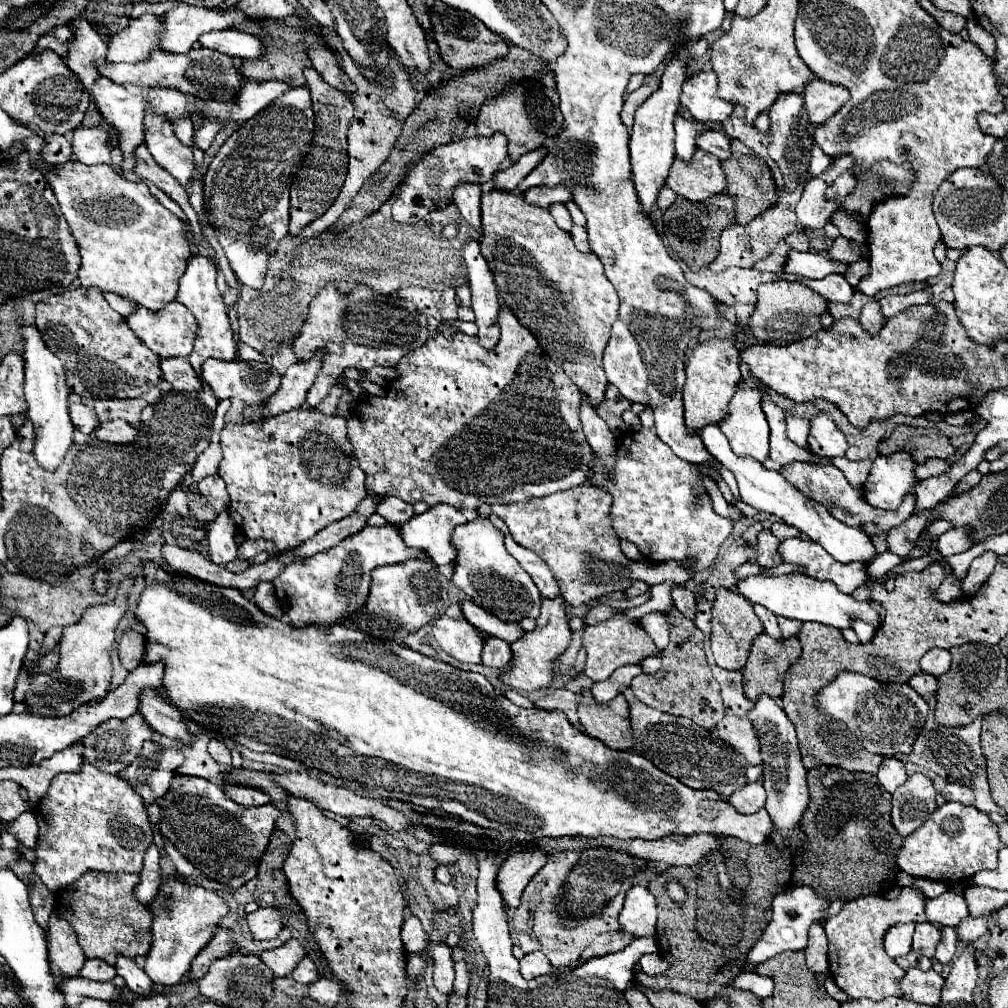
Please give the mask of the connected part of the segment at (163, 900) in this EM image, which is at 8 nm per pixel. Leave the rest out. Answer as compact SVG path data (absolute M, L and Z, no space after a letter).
M174 878L162 884L158 896L148 908L154 914L154 922L152 922L154 940L146 956L144 972L150 976L154 984L160 984L160 986L180 984L182 978L188 974L188 968L194 956L214 936L218 920L228 912L228 906L216 892L204 890L202 886L190 886L184 880Z

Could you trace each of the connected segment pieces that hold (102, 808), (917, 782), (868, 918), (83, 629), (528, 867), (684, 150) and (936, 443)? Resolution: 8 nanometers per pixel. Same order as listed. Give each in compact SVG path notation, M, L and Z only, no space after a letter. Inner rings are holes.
M84 762L78 772L58 774L48 794L34 806L34 816L40 826L34 874L46 884L48 890L56 892L74 880L78 880L88 870L98 872L140 872L142 858L152 844L152 828L146 816L142 798L132 790L132 786L118 774L106 774Z
M912 774L892 794L892 824L900 836L912 834L936 810L936 788L924 774Z
M904 888L896 900L862 896L846 902L842 910L824 924L830 946L830 976L834 982L856 1000L884 1000L888 996L902 996L898 982L902 980L904 970L892 958L888 958L882 942L886 930L898 922L924 922L924 902L926 898L914 888Z
M126 578L118 590L116 602L92 606L84 612L80 624L66 626L62 630L62 638L58 642L58 666L50 674L34 676L30 688L24 696L24 704L28 706L30 714L38 716L70 716L78 706L88 704L92 700L102 700L108 692L112 664L110 664L110 650L116 642L116 626L126 612L126 596L132 580Z
M516 852L510 854L498 872L498 886L508 908L516 908L520 904L522 890L532 880L532 876L548 862L546 852Z
M676 116L676 158L690 162L696 152L696 138L706 130L720 130L720 124L702 124L702 122L688 122L682 116Z
M896 426L894 434L878 444L878 452L884 456L894 452L910 452L916 464L924 464L928 458L952 458L956 448L936 428Z

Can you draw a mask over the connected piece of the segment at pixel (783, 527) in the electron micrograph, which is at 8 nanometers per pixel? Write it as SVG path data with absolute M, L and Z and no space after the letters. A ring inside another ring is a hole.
M776 522L776 524L772 524L772 528L770 528L770 532L778 538L778 540L788 540L788 538L800 538L800 530L798 528L792 528L792 526L788 526L788 524L784 524L784 522Z

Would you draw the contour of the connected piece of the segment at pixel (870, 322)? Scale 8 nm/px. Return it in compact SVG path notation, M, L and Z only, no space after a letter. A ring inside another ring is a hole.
M870 300L864 308L862 308L862 316L860 316L862 328L868 330L870 334L878 334L878 330L886 324L882 312L880 312L880 304L876 300Z

